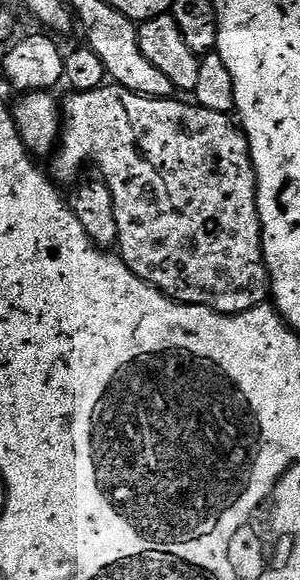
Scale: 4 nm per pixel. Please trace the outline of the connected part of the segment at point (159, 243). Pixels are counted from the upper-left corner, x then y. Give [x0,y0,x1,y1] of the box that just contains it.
[50,83,270,316]

